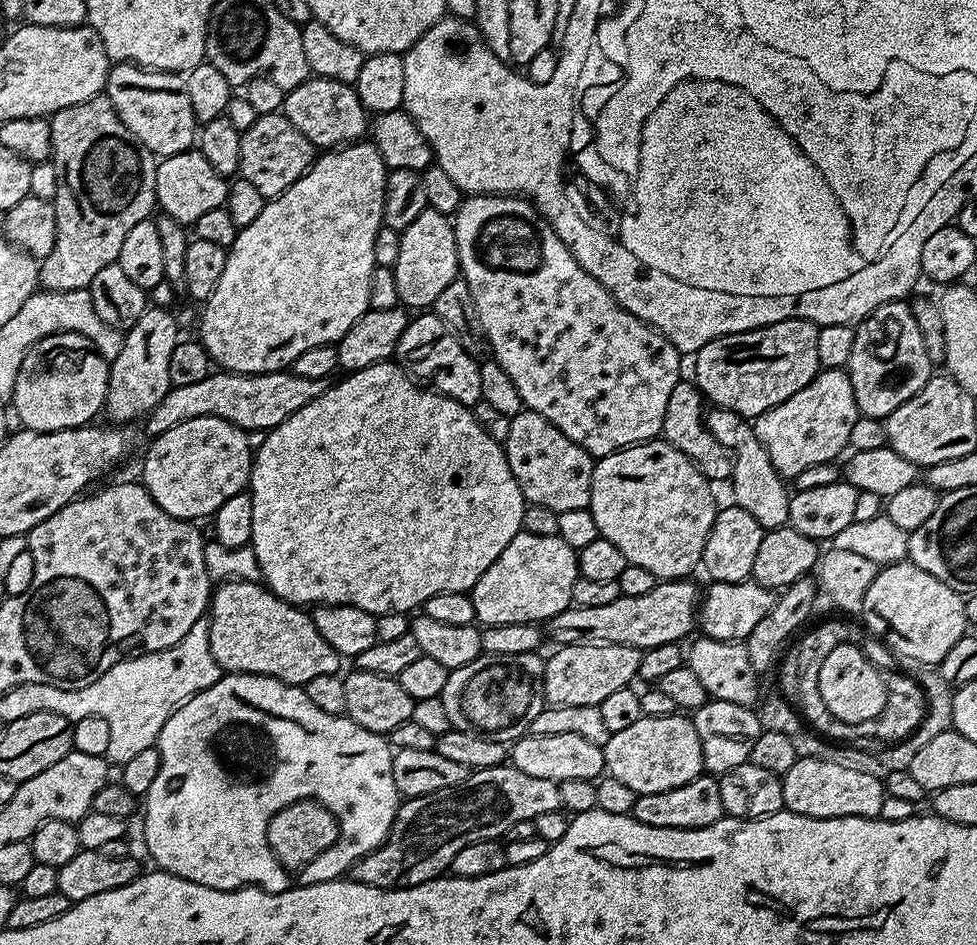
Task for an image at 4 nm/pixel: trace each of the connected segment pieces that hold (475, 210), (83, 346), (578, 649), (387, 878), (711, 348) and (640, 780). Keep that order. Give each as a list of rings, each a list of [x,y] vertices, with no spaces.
[[[493,194],[491,196],[465,195],[464,201],[458,206],[452,225],[454,238],[458,242],[458,262],[460,263],[460,276],[470,286],[470,294],[474,294],[474,306],[478,310],[478,318],[482,322],[482,330],[488,335],[488,347],[491,355],[510,374],[514,386],[518,386],[518,394],[522,394],[525,409],[536,412],[546,418],[570,442],[582,446],[593,458],[608,456],[620,448],[628,448],[632,444],[643,444],[645,440],[655,440],[664,431],[666,418],[666,402],[670,399],[670,390],[679,384],[682,379],[680,373],[680,360],[682,353],[670,343],[664,335],[653,329],[645,320],[639,320],[630,314],[615,300],[609,292],[570,254],[570,250],[554,234],[554,230],[540,215],[539,210],[530,200],[507,194]]]
[[[59,332],[58,334],[50,334],[46,338],[42,338],[37,344],[33,344],[28,349],[26,358],[22,358],[22,366],[18,370],[18,378],[14,382],[14,390],[12,391],[11,407],[14,409],[14,416],[21,420],[23,427],[30,432],[53,432],[54,430],[62,430],[63,428],[81,428],[84,424],[95,421],[97,419],[96,411],[99,413],[104,406],[104,400],[108,396],[108,369],[109,361],[103,360],[100,353],[96,351],[90,341],[82,334],[77,332]]]
[[[566,644],[555,649],[556,653],[550,655],[544,662],[544,699],[553,708],[558,706],[598,706],[602,702],[602,698],[614,694],[614,690],[622,690],[629,687],[637,679],[636,671],[640,665],[641,649],[634,646],[618,646],[617,644]]]
[[[507,763],[493,768],[475,769],[458,786],[438,790],[434,794],[414,796],[405,799],[396,812],[390,834],[370,854],[366,854],[350,870],[351,879],[359,884],[375,888],[408,888],[418,886],[427,880],[447,873],[452,859],[459,852],[467,850],[471,844],[480,844],[483,840],[500,840],[508,827],[523,820],[533,820],[538,814],[561,811],[560,785],[557,781],[546,778],[530,778],[522,770],[513,768]]]
[[[783,320],[767,324],[764,328],[752,328],[748,332],[735,332],[714,338],[694,353],[694,383],[709,405],[725,408],[745,418],[755,418],[786,402],[790,394],[798,394],[798,390],[802,390],[802,386],[809,384],[816,373],[821,371],[818,362],[819,333],[820,328],[808,320]]]
[[[684,714],[644,715],[638,722],[634,722],[634,726],[611,733],[603,749],[607,775],[618,778],[618,782],[630,786],[630,790],[638,794],[658,794],[662,790],[674,790],[678,786],[694,782],[704,772],[702,742],[698,742],[698,730],[694,730],[691,719]]]

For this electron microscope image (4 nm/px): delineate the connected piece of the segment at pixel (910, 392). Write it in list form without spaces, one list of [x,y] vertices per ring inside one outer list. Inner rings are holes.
[[[892,300],[889,304],[878,306],[864,320],[855,325],[856,337],[854,350],[850,350],[850,362],[847,366],[850,386],[854,386],[854,398],[861,416],[872,416],[875,420],[884,420],[902,402],[914,398],[922,386],[934,375],[934,365],[926,354],[926,346],[922,342],[922,333],[918,330],[918,322],[914,322],[911,307],[904,300]]]

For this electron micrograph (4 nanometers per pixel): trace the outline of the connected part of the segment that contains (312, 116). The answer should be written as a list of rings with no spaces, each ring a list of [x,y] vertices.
[[[321,76],[309,78],[302,82],[302,86],[287,92],[282,115],[295,128],[302,130],[302,134],[306,134],[306,138],[310,138],[310,142],[320,150],[331,150],[363,141],[370,128],[369,113],[362,106],[355,87]]]

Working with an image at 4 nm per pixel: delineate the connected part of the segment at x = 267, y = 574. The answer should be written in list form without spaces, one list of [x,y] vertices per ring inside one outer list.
[[[396,362],[366,366],[366,370],[349,372],[328,387],[318,398],[292,414],[268,432],[266,442],[255,449],[252,458],[250,495],[254,506],[254,526],[250,547],[258,558],[263,583],[278,598],[297,606],[335,606],[349,604],[366,610],[371,616],[391,612],[411,613],[419,609],[434,594],[447,592],[471,593],[472,587],[490,570],[494,558],[510,546],[512,539],[524,527],[526,501],[506,458],[501,444],[494,442],[482,426],[478,426],[471,407],[441,396],[435,390],[423,392],[421,385]]]

